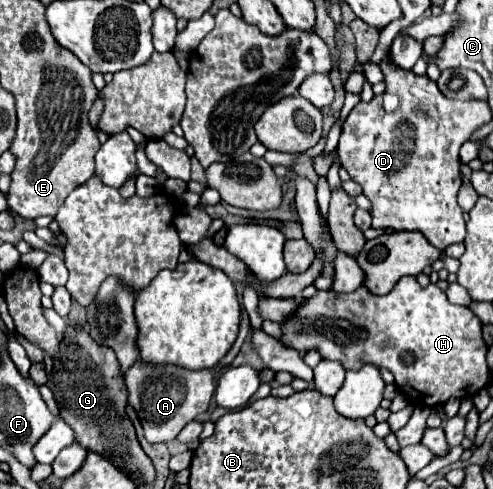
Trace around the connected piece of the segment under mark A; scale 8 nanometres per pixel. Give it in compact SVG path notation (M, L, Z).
M137 360L125 372L127 404L137 412L145 438L149 444L171 442L195 416L207 412L211 396L215 392L215 372L213 370L187 370L171 364L145 364Z

